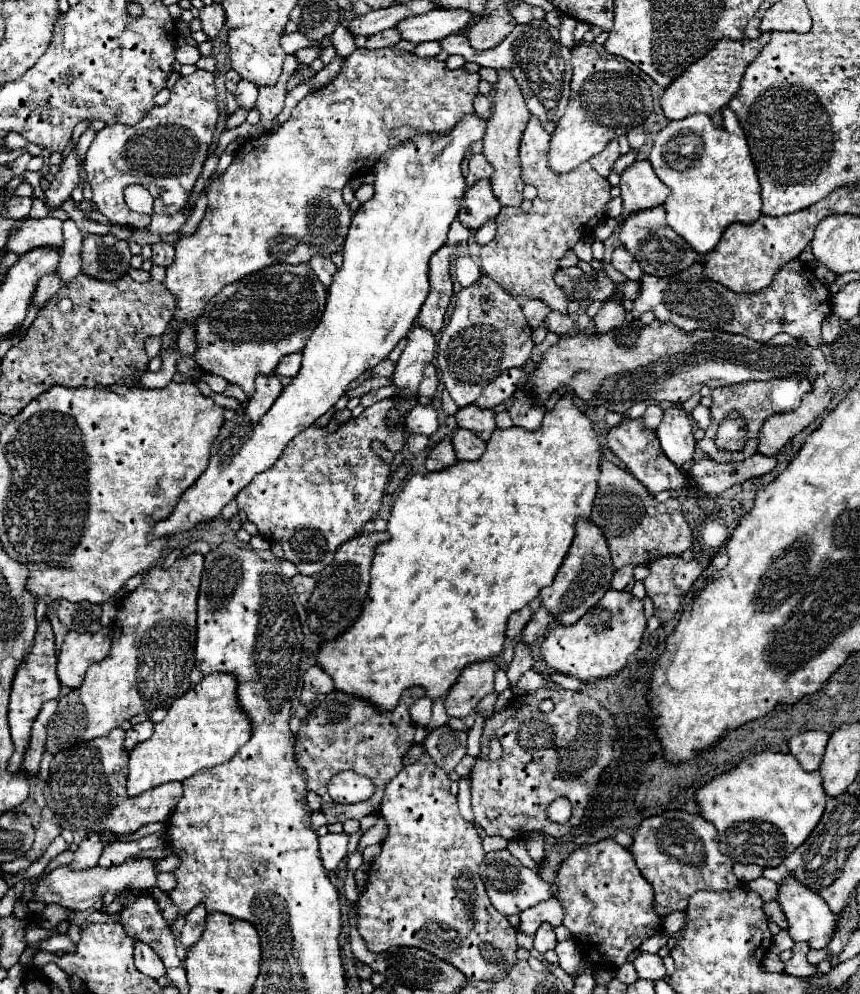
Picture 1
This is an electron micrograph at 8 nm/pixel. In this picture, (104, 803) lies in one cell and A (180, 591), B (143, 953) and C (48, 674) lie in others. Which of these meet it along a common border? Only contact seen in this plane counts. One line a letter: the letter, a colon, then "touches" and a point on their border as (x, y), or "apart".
A: touches (87, 741)
B: apart
C: apart

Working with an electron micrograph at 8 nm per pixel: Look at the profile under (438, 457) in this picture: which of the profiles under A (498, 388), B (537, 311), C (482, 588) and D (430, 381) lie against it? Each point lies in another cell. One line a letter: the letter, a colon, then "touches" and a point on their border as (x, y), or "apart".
A: apart
B: apart
C: touches (442, 468)
D: apart

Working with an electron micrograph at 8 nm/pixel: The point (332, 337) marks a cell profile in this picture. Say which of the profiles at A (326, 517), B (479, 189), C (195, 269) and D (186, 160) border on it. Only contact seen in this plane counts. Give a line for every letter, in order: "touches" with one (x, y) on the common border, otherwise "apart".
A: touches (273, 463)
B: touches (461, 202)
C: touches (421, 133)
D: apart

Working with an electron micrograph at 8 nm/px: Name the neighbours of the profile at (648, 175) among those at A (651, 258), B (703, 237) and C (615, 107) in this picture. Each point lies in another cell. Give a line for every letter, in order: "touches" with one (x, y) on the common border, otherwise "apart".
A: touches (642, 209)
B: touches (660, 180)
C: apart

